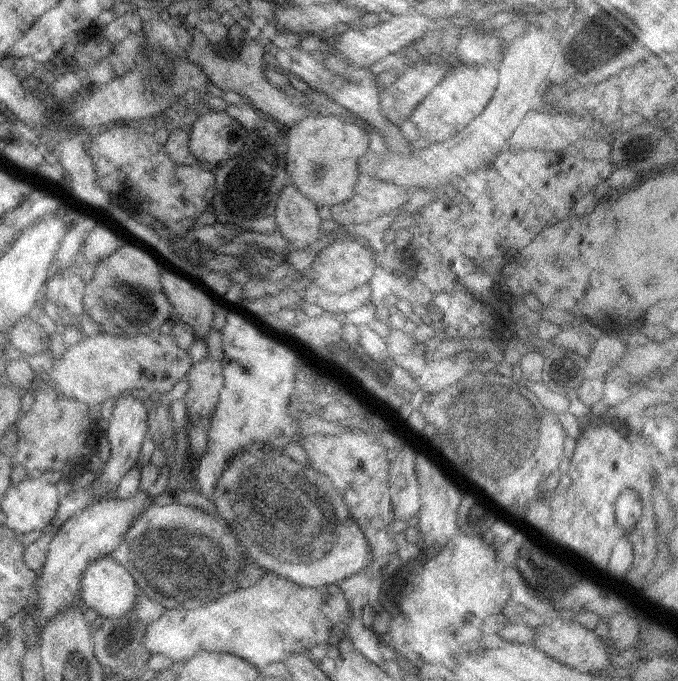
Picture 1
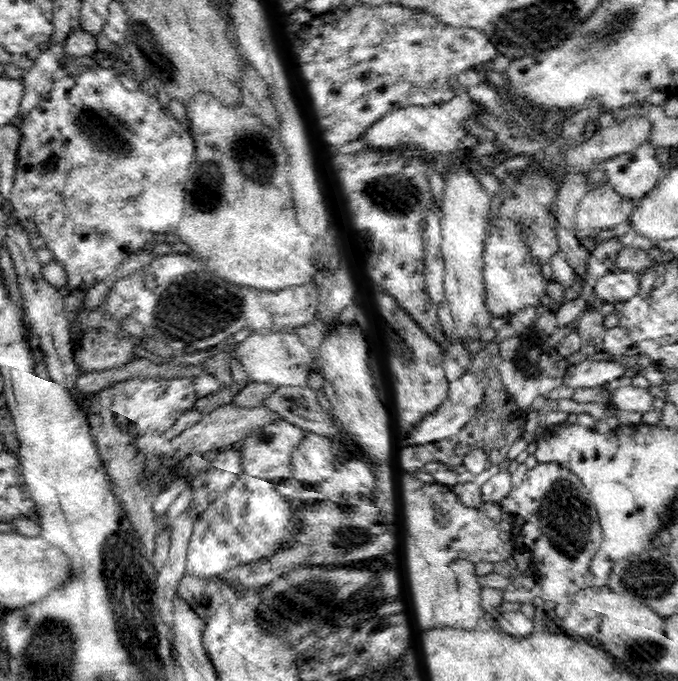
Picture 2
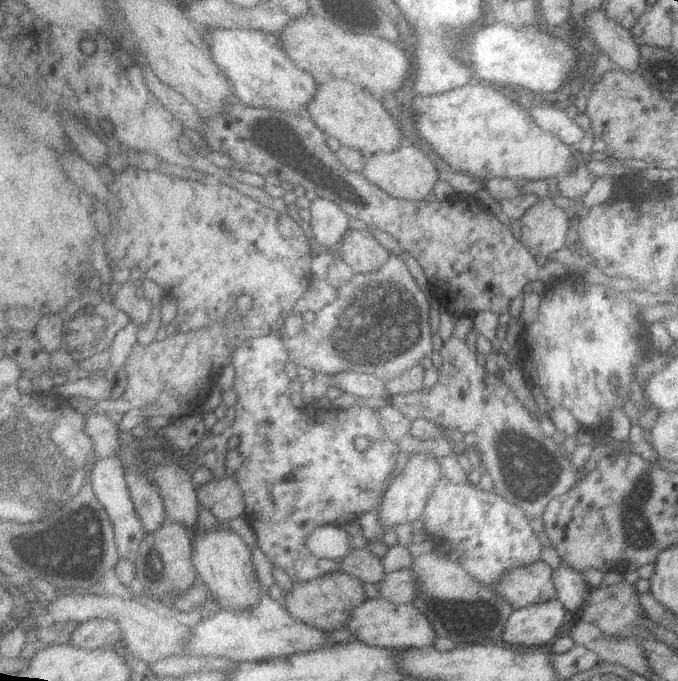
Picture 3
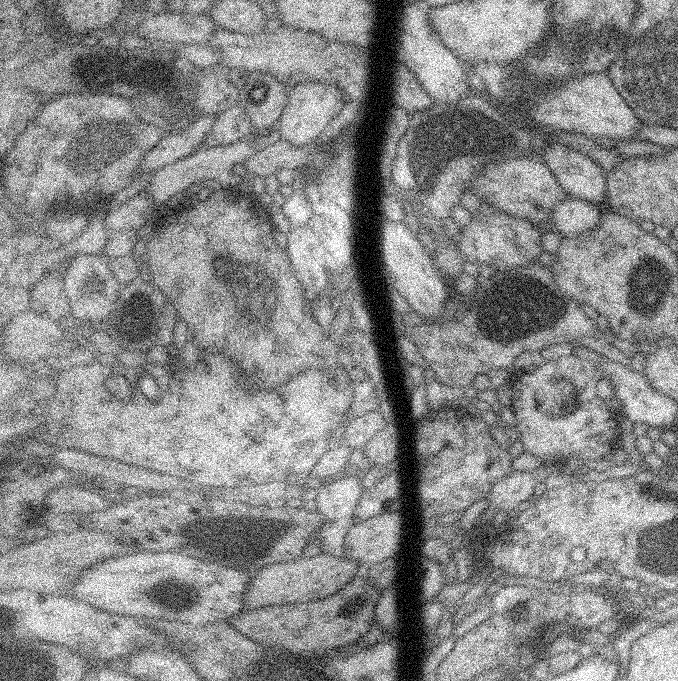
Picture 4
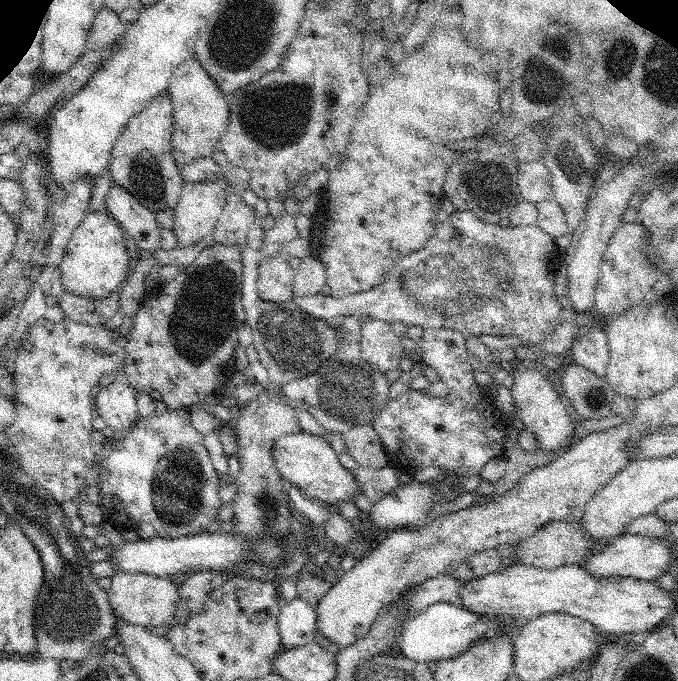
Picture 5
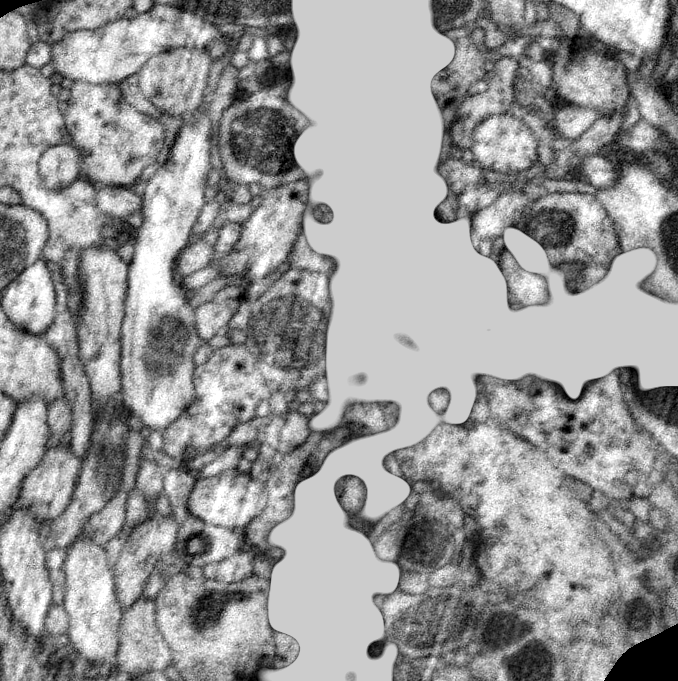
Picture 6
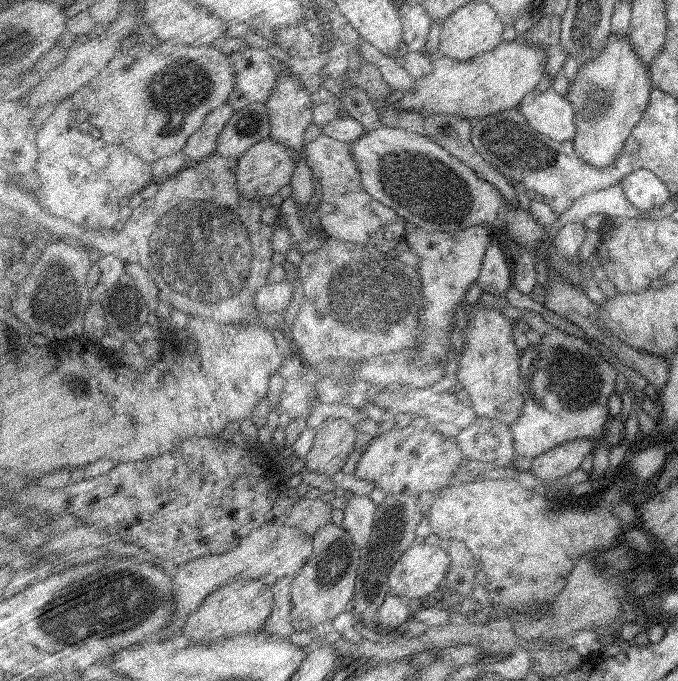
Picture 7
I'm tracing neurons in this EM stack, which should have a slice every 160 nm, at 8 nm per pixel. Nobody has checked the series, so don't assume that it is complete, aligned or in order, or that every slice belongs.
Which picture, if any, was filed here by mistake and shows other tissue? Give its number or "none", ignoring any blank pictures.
2

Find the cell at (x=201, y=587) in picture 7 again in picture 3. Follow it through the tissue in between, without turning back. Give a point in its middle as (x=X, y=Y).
(x=404, y=172)

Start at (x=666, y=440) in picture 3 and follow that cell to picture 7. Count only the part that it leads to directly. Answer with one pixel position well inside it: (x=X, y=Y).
(x=657, y=322)

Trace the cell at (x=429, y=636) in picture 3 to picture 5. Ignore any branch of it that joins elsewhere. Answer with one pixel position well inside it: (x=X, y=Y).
(x=619, y=607)

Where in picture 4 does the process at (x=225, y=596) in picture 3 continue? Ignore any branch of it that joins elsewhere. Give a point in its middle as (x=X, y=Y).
(x=312, y=106)

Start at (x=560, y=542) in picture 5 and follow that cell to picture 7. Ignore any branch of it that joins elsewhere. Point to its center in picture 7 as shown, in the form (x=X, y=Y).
(x=372, y=10)

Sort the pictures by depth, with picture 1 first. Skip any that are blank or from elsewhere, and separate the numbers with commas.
1, 7, 6, 5, 4, 3

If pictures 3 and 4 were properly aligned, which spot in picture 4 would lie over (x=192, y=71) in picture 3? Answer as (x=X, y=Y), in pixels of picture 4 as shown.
(x=114, y=548)

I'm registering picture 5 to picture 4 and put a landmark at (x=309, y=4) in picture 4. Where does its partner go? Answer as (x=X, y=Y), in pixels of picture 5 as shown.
(x=637, y=496)

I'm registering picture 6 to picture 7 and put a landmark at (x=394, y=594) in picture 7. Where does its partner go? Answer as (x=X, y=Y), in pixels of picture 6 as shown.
(x=532, y=148)

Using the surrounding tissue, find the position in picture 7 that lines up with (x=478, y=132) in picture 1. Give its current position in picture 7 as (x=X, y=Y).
(x=202, y=589)

